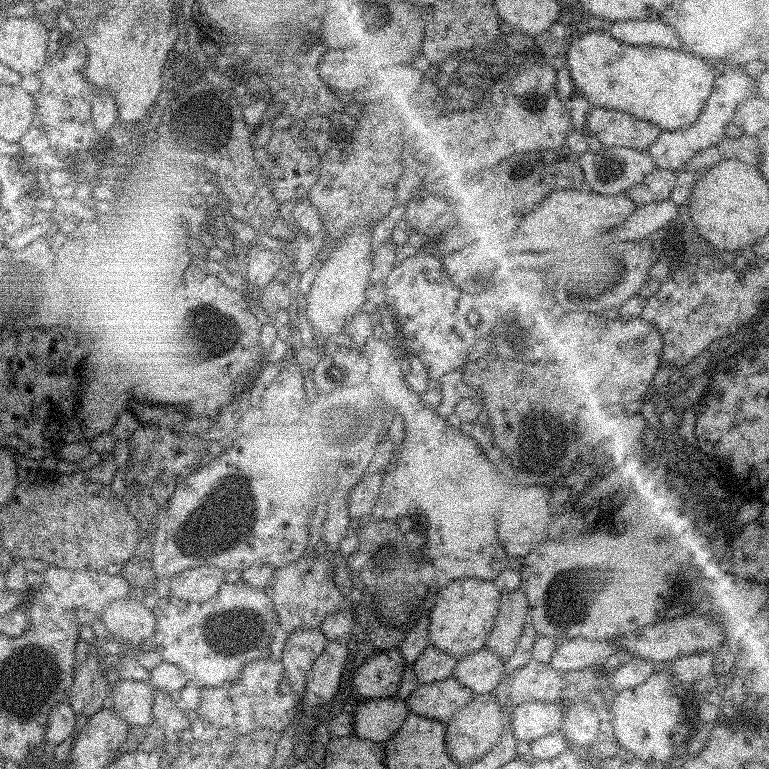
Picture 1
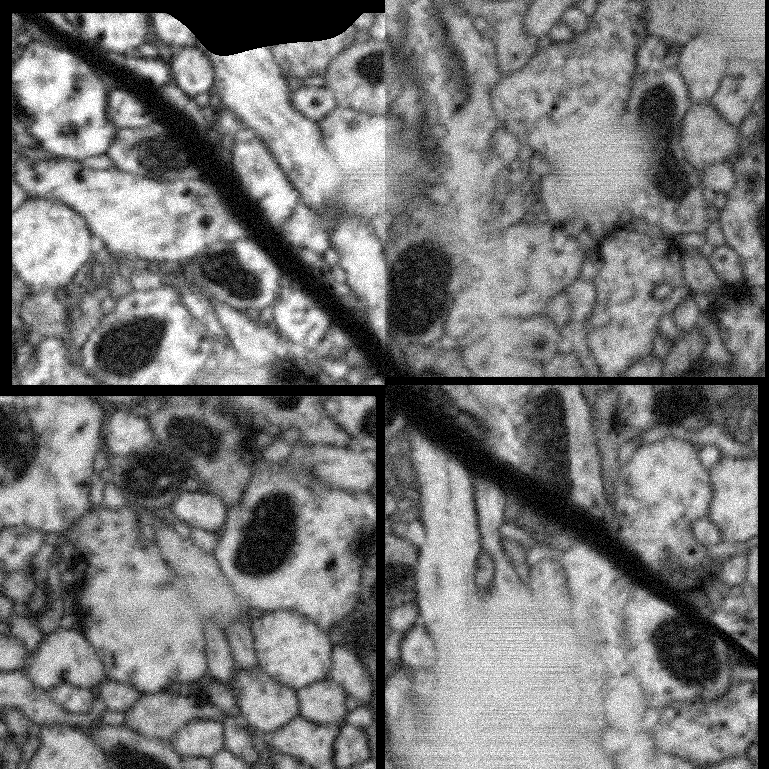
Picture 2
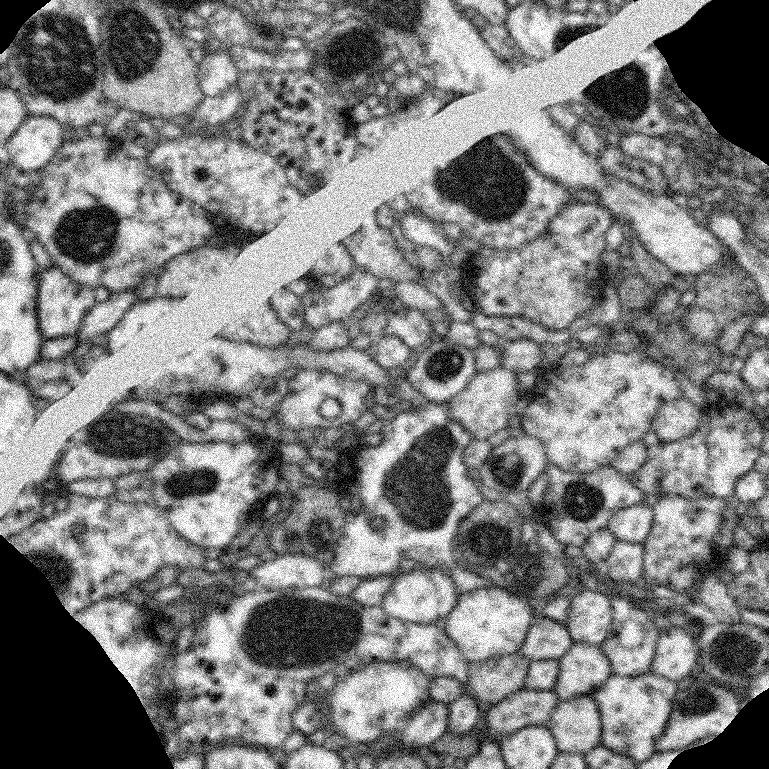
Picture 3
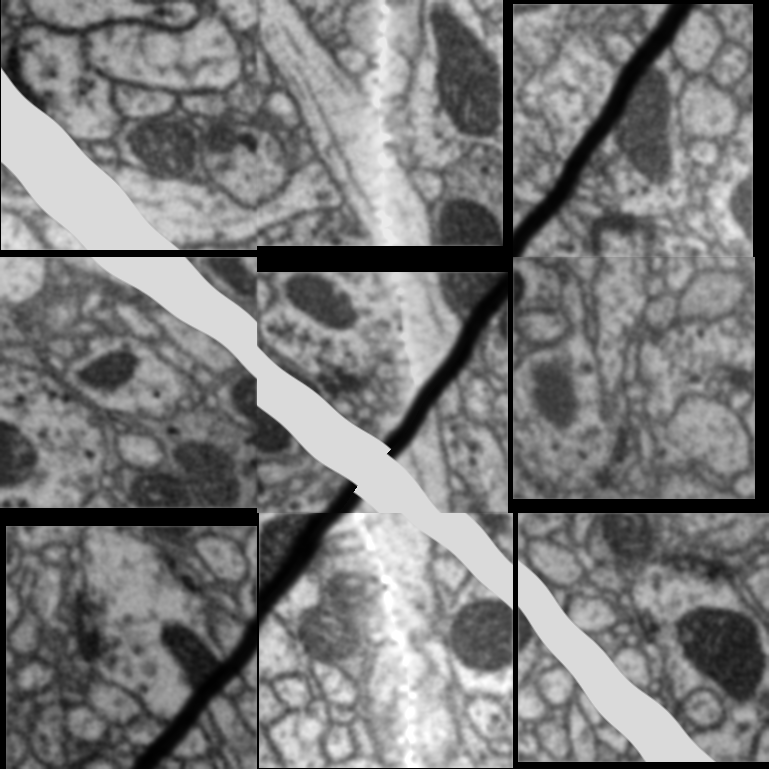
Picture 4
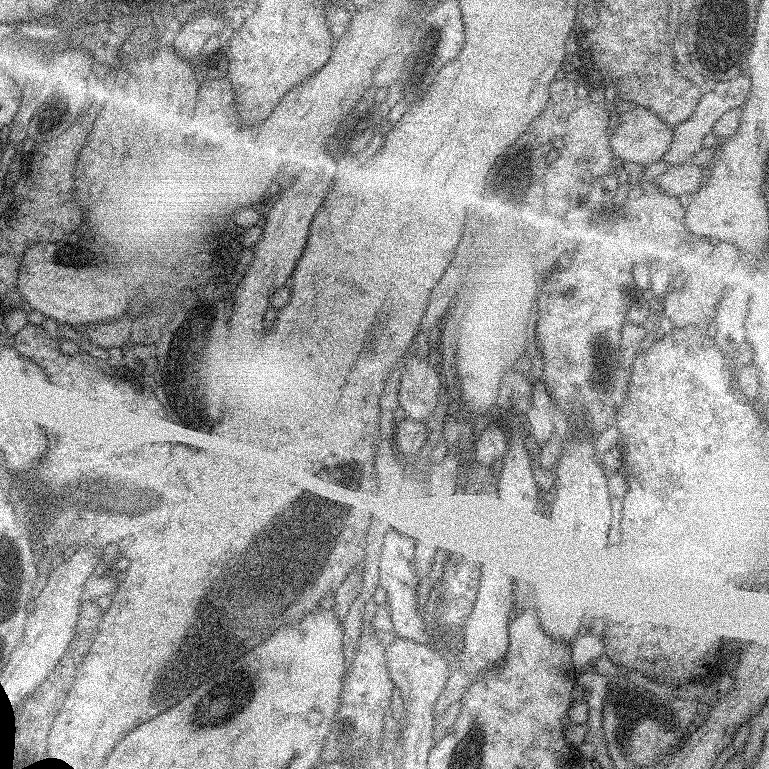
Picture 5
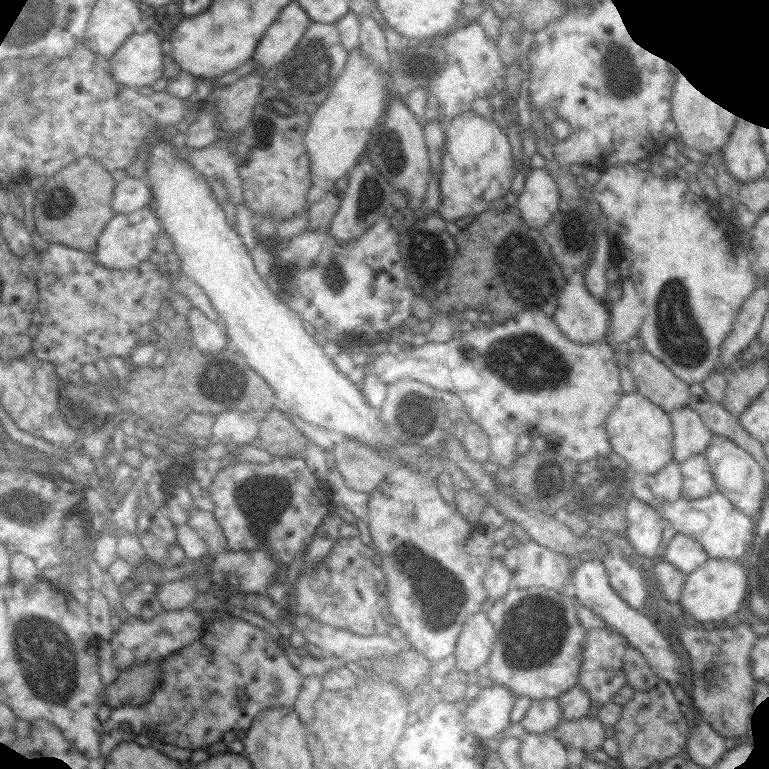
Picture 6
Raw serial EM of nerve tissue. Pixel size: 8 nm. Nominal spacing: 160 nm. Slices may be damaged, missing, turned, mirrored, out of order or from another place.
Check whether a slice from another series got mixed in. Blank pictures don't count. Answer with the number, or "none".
5

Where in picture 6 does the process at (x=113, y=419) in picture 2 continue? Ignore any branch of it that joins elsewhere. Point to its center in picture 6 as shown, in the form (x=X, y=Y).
(x=539, y=201)

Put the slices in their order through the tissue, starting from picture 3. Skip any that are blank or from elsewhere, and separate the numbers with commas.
3, 1, 6, 4, 2

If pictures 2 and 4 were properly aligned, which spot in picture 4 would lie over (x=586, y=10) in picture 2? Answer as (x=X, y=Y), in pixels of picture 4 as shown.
(x=608, y=23)

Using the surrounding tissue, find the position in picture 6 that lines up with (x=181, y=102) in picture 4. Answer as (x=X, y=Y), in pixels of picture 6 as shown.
(x=267, y=49)

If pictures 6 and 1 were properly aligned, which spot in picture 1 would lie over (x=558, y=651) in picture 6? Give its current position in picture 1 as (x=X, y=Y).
(x=239, y=661)

